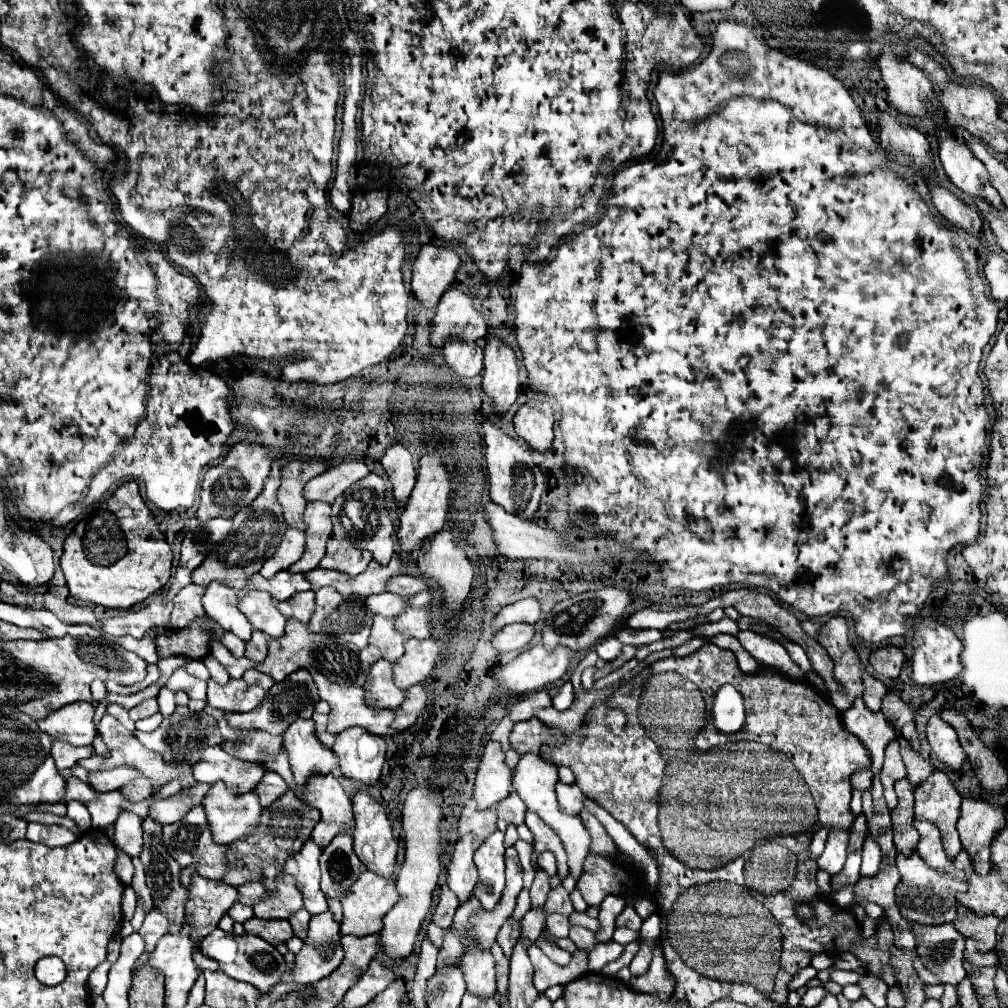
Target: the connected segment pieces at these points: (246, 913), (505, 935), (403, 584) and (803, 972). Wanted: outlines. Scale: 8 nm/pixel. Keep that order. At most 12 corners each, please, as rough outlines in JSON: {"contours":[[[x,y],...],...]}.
{"contours":[[[237,902],[229,916],[235,922],[245,922],[253,916],[253,908]],[[511,916],[499,930],[497,942],[507,958],[511,956]],[[423,576],[393,578],[389,592],[413,596],[429,586]],[[812,966],[799,970],[790,981],[789,991],[798,990],[812,979]]]}

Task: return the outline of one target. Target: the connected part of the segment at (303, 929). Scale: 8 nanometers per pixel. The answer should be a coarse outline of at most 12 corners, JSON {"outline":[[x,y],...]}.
{"outline":[[305,908],[289,918],[295,936],[307,938],[311,918]]}

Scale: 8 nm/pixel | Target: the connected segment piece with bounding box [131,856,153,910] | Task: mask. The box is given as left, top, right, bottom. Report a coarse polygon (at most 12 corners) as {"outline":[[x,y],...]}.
{"outline":[[133,858],[133,890],[143,898],[145,910],[151,910],[151,892],[145,884],[145,870],[139,858]]}

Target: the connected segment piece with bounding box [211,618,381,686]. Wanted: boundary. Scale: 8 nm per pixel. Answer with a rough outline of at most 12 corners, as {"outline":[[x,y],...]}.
{"outline":[[289,618],[261,663],[211,644],[229,676],[256,668],[275,682],[313,668],[329,680],[363,686],[379,648],[323,640]]}

